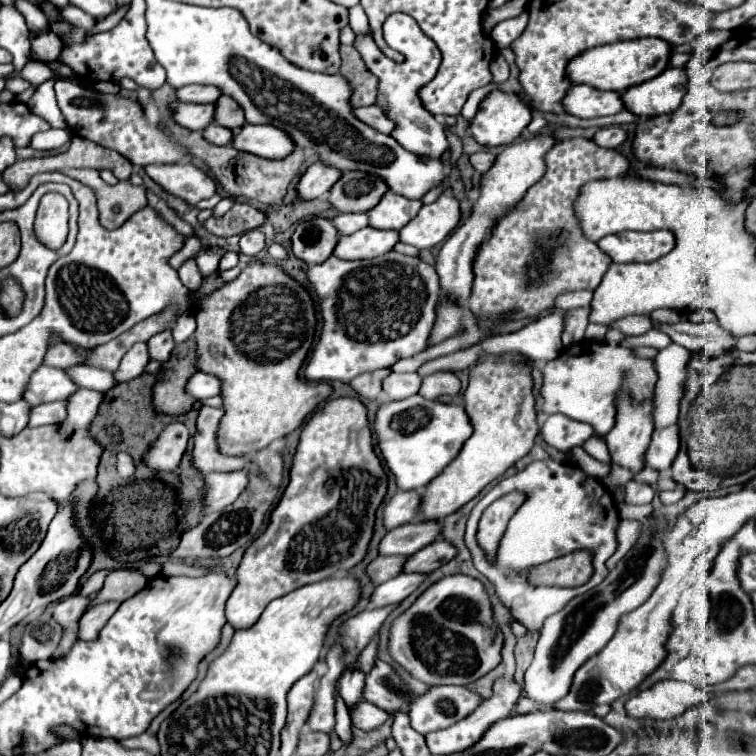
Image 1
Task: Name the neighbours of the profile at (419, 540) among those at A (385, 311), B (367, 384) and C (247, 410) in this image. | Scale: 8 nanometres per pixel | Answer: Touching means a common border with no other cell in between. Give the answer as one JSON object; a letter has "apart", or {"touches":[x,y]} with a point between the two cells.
{"A":"apart","B":"apart","C":"apart"}

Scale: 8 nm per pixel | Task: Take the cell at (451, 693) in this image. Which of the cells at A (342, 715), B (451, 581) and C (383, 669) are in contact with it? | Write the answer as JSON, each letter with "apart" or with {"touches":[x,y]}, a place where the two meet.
{"A":"apart","B":{"touches":[450,684]},"C":{"touches":[410,705]}}

